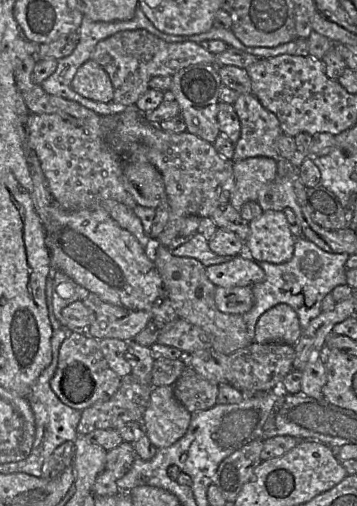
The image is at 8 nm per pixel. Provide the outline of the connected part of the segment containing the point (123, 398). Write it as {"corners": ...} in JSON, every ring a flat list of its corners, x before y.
{"corners":[[131,374,122,377,119,389,109,400,95,403,81,411,78,435,86,436,96,429,118,430,128,422,142,422,153,388,141,385]]}

